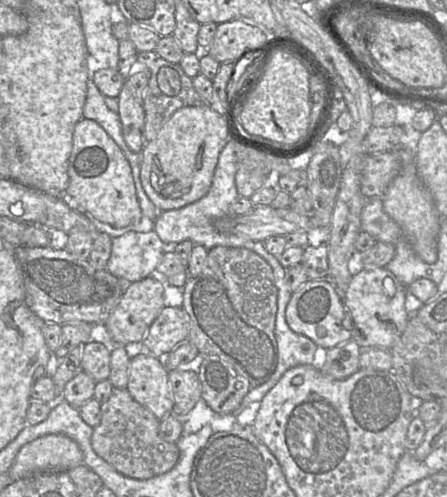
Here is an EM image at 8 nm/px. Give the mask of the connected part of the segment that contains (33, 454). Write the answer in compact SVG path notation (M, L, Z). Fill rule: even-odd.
M46 435L24 445L8 474L17 481L43 471L66 471L83 465L78 444L64 435Z

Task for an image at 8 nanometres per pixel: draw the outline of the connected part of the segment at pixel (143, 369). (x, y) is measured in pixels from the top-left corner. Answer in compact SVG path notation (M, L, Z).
M143 352L130 361L127 390L160 421L173 412L169 370L164 359Z

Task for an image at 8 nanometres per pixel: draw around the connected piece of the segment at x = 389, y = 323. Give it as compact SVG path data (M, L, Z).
M365 266L352 276L342 297L352 322L352 338L361 348L394 346L410 316L405 307L406 292L407 287L386 267Z

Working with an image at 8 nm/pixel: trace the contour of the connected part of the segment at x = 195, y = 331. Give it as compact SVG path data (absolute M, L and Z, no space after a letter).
M216 246L208 250L206 262L197 276L189 277L184 286L184 300L182 307L189 316L190 330L188 341L194 344L200 356L217 355L231 361L238 367L250 382L250 388L258 387L267 382L274 373L277 366L277 343L275 339L275 318L277 313L277 287L274 281L271 266L260 255L247 248L233 248Z

